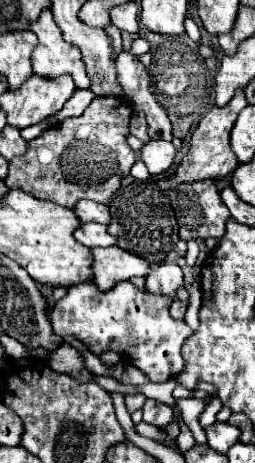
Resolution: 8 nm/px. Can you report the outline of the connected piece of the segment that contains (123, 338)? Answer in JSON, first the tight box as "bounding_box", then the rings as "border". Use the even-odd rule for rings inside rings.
{"bounding_box":[50,282,194,382],"border":[[[84,282],[84,284],[76,284],[76,286],[68,288],[66,296],[54,304],[50,322],[58,336],[72,336],[72,338],[80,340],[96,356],[112,350],[112,352],[120,354],[120,358],[126,364],[130,364],[130,366],[142,370],[146,376],[150,376],[150,382],[166,382],[184,368],[184,358],[180,354],[182,342],[194,334],[194,330],[186,322],[174,320],[170,316],[170,312],[168,312],[170,304],[172,304],[170,296],[150,296],[150,292],[138,290],[132,282],[120,282],[110,292],[100,292],[92,282]]]}

